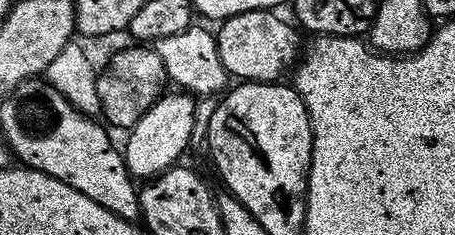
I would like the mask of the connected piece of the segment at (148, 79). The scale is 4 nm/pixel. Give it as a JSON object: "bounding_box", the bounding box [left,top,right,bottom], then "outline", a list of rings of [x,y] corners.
{"bounding_box":[96,44,168,130],"outline":[[[132,44],[117,52],[111,58],[108,67],[98,75],[96,82],[99,110],[105,116],[104,121],[110,127],[113,125],[122,130],[132,128],[142,114],[164,93],[168,80],[163,60],[154,47]]]}

